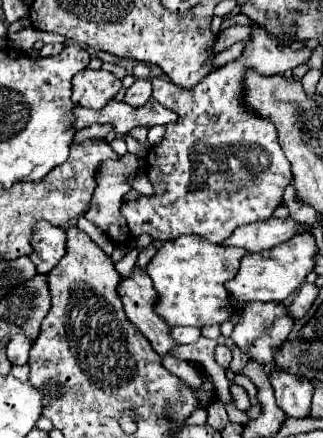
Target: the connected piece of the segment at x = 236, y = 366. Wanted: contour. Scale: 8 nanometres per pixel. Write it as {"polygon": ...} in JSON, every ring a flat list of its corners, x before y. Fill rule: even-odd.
{"polygon":[[230,338,226,340,226,346,228,346,228,348,232,350,232,354,234,354,234,358,232,358,232,362,230,362,230,370,232,370,232,372,242,372,244,366,248,364,248,356,246,356,244,352,240,352,240,350,232,344]]}

